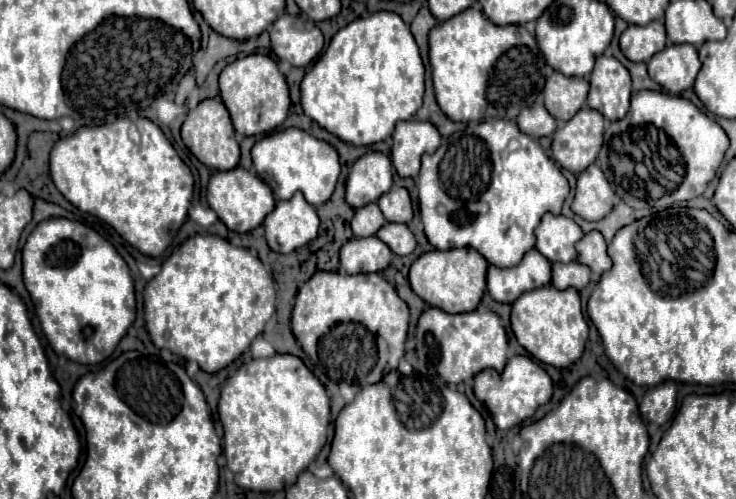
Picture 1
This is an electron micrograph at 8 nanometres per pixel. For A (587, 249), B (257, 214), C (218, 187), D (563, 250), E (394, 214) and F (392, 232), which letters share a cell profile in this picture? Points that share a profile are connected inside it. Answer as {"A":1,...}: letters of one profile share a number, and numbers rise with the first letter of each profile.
{"A":1,"B":2,"C":2,"D":3,"E":4,"F":5}

